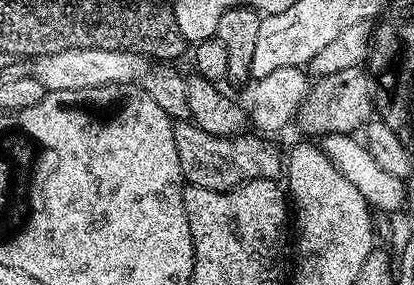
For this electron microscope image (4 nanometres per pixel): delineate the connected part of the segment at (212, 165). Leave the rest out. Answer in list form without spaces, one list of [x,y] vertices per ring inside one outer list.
[[[180,120],[174,125],[174,137],[176,138],[176,154],[180,154],[180,170],[183,181],[187,185],[195,184],[208,190],[227,192],[246,183],[247,180],[278,180],[284,172],[284,156],[278,153],[274,144],[269,144],[269,139],[261,135],[239,134],[233,138],[229,136],[213,136],[204,130],[200,130],[190,120]]]

